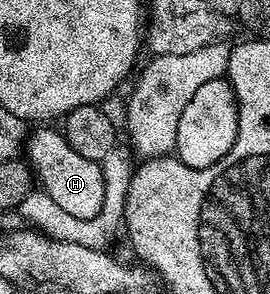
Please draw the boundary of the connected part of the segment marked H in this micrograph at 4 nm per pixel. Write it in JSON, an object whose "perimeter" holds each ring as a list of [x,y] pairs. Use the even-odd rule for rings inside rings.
{"perimeter":[[[38,126],[29,133],[24,144],[24,156],[31,172],[34,173],[41,191],[56,202],[56,206],[75,218],[96,218],[104,206],[106,197],[106,179],[99,161],[84,158],[84,154],[76,154],[67,142],[65,135],[54,126]]]}

